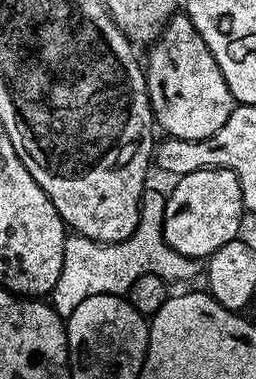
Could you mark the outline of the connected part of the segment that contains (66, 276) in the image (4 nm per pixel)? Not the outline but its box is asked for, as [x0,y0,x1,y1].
[50,189,202,320]

